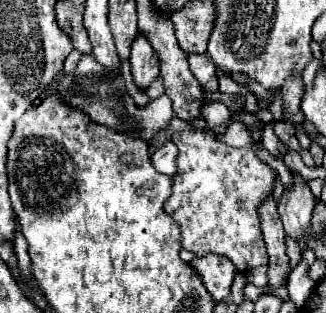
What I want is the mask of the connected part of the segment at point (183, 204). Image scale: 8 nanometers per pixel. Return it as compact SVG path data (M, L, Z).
M211 129L175 133L171 141L179 147L179 171L173 177L173 195L165 201L163 209L181 227L181 247L199 257L207 253L227 255L241 273L247 273L259 265L267 265L259 205L273 193L277 171L261 161L251 149L235 149L225 145Z

